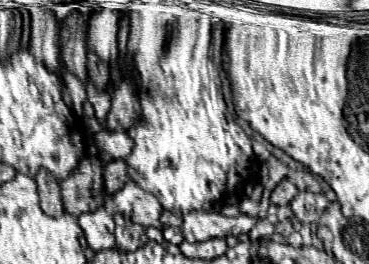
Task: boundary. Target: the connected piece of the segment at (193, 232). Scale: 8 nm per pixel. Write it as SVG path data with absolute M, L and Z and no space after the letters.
M192 210L184 214L182 234L186 242L202 242L210 238L226 238L228 234L238 237L240 234L248 234L252 226L258 222L258 218L240 214L228 218L220 212L204 212L204 210Z

